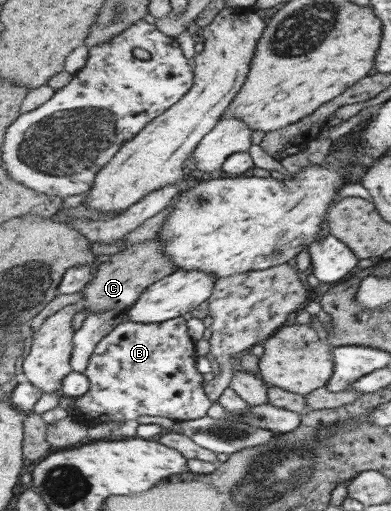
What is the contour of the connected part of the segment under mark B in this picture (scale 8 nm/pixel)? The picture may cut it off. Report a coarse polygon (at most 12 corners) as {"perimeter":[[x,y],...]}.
{"perimeter":[[124,320],[75,401],[83,423],[192,421],[215,403],[188,320]]}

